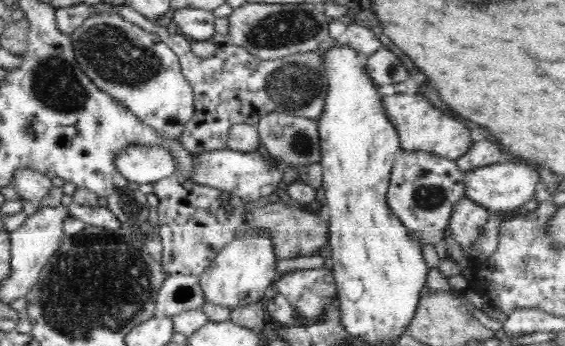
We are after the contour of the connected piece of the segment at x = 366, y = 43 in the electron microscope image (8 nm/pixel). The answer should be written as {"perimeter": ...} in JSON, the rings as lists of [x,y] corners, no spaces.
{"perimeter":[[[332,19],[329,24],[330,35],[333,37],[331,48],[333,45],[349,45],[351,49],[355,49],[359,56],[363,59],[380,48],[383,43],[379,41],[379,37],[369,28],[361,24],[345,24],[341,19]]]}

